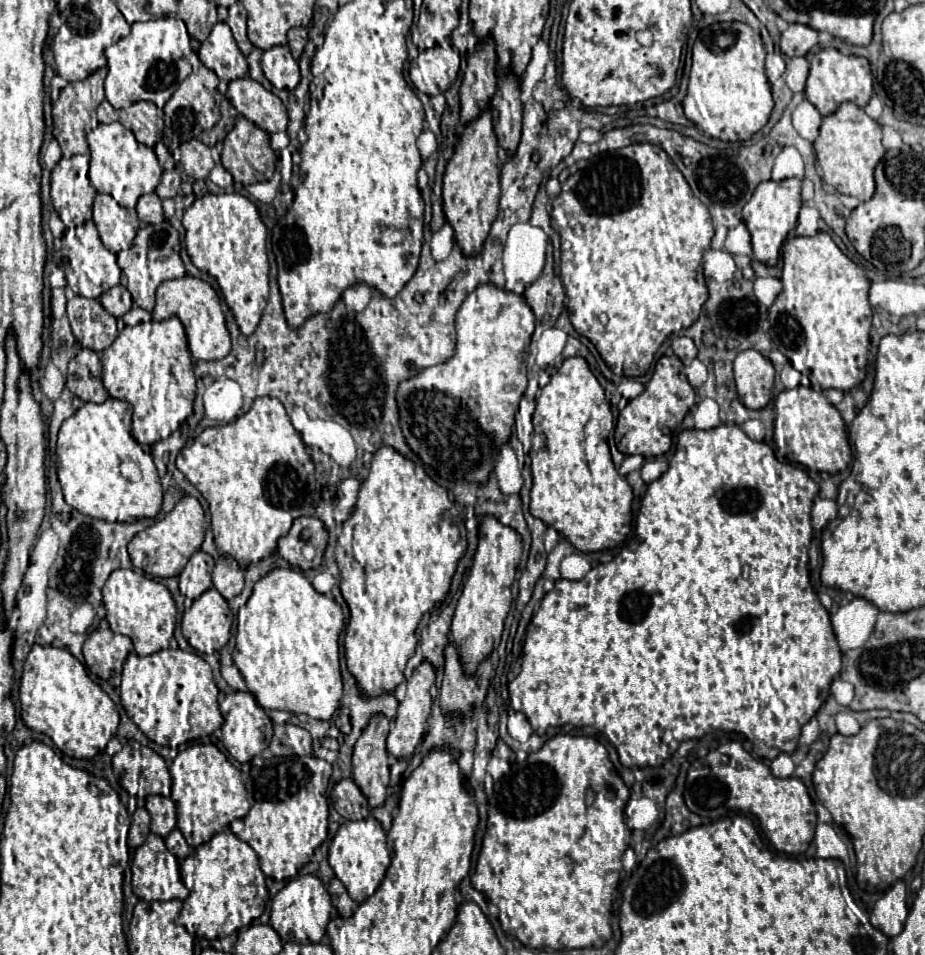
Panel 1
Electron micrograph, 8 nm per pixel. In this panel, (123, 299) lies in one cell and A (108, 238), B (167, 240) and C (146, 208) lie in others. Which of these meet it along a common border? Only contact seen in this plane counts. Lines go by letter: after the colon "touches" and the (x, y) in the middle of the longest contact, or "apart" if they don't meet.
A: apart
B: touches (130, 295)
C: apart

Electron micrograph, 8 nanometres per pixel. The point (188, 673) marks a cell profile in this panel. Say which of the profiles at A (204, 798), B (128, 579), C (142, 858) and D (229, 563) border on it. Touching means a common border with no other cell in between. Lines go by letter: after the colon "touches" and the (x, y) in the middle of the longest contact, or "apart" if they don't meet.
A: touches (191, 742)
B: touches (150, 653)
C: apart
D: apart

